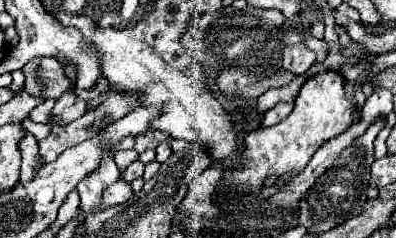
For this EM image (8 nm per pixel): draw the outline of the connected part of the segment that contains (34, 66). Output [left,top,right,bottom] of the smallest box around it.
[23,58,73,100]

